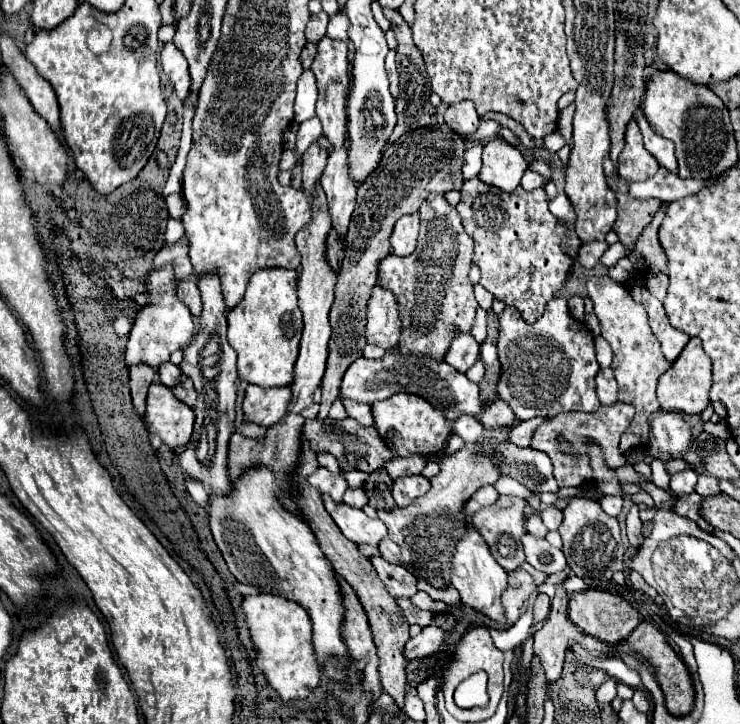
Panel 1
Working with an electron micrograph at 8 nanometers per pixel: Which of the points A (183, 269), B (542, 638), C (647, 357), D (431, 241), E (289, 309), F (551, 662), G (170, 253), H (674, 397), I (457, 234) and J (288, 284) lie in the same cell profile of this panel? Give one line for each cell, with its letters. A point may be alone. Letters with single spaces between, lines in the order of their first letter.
A G
B F
C
D I
E J
H

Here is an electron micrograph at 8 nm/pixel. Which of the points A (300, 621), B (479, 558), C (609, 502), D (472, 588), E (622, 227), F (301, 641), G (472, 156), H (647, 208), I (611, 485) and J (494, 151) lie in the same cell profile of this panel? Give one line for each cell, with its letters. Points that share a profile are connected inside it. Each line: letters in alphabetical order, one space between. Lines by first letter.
A F
B D
C
E H
G
I
J

